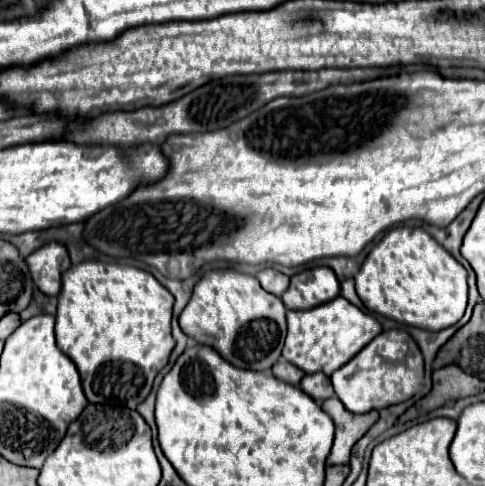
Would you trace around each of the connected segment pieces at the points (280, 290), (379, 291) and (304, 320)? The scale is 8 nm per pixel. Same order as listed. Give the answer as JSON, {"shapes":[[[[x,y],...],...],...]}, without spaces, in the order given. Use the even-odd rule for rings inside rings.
{"shapes":[[[[264,268],[264,270],[260,270],[260,272],[256,274],[256,278],[258,278],[258,282],[262,284],[262,288],[268,290],[270,294],[274,294],[274,296],[282,296],[282,294],[286,292],[286,288],[288,288],[288,282],[290,282],[288,276],[284,276],[282,272],[278,272],[278,270],[274,270],[274,268]]],[[[420,226],[390,230],[370,250],[354,282],[362,304],[370,312],[424,330],[442,330],[456,324],[464,316],[468,302],[464,266]]],[[[336,296],[334,300],[310,310],[288,310],[286,320],[288,320],[288,336],[282,356],[290,360],[294,366],[302,368],[306,374],[324,372],[326,376],[330,376],[334,370],[344,366],[350,358],[356,356],[356,352],[360,352],[372,338],[376,338],[382,332],[374,316],[362,312],[342,296]]]]}

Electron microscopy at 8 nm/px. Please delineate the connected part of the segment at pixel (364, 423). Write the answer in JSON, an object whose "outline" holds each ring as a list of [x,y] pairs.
{"outline":[[[332,396],[328,398],[322,408],[330,414],[330,418],[334,420],[336,426],[336,438],[334,438],[334,446],[330,450],[330,456],[326,460],[328,466],[332,464],[348,464],[350,460],[350,450],[352,446],[370,430],[370,426],[378,420],[378,412],[366,412],[366,414],[354,414],[348,412],[342,402]]]}

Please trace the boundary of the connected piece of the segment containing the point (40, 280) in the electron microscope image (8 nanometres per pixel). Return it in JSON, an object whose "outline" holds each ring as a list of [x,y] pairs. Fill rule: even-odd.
{"outline":[[[50,242],[34,250],[28,258],[28,268],[34,284],[48,296],[56,296],[60,292],[60,278],[66,268],[70,268],[70,258],[60,242]]]}

